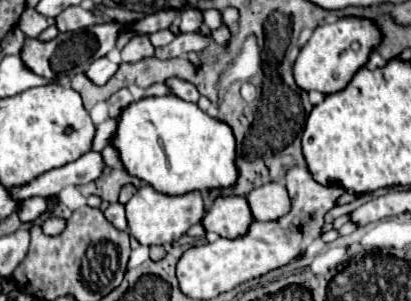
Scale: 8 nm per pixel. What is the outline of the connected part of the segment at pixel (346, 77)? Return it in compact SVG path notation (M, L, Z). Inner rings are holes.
M339 18L333 24L317 26L313 36L309 38L309 42L301 48L297 62L293 66L293 76L295 76L297 86L305 92L317 90L321 94L335 94L335 92L343 90L351 82L355 72L367 64L369 52L379 42L381 42L381 34L369 20ZM353 42L359 44L359 50L351 48Z

